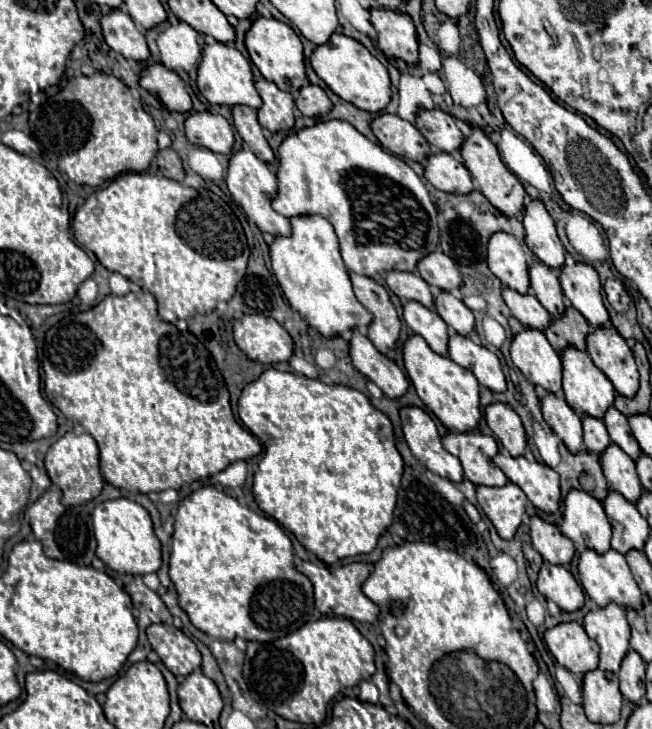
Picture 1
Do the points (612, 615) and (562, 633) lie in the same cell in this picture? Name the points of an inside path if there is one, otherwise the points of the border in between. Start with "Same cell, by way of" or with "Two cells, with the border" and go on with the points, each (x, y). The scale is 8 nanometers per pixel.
Two cells, with the border (583, 624), (584, 630), (586, 630), (586, 634), (592, 640), (595, 640), (598, 643), (598, 646), (600, 646), (599, 667)

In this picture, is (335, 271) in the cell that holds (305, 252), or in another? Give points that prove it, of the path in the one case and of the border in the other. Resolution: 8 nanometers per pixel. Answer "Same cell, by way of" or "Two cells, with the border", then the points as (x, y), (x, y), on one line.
Same cell, by way of (320, 257)

